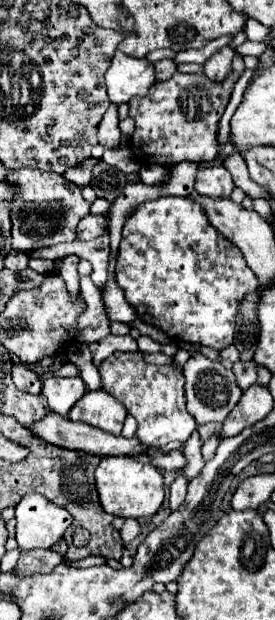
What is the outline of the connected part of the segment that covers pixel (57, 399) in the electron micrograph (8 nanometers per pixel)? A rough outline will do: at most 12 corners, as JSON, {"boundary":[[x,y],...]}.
{"boundary":[[49,376],[43,396],[49,408],[61,416],[85,392],[79,376]]}

